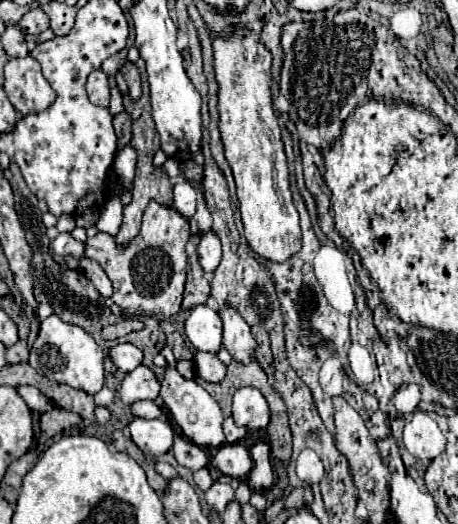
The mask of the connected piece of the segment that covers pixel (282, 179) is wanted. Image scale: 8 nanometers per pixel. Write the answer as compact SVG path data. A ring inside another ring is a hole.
M235 26L231 36L213 36L213 66L219 98L219 132L225 158L237 184L237 200L245 226L245 238L253 252L271 262L283 262L301 250L299 214L291 200L289 170L281 128L273 110L273 56L247 26Z

